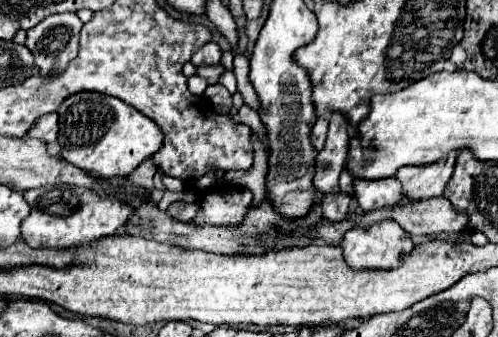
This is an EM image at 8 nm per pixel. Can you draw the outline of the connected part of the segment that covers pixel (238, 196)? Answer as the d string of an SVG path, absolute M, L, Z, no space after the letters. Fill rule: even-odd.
M226 187L226 193L220 195L220 189L214 193L200 195L198 203L202 205L202 211L196 215L194 223L216 223L216 225L236 225L242 223L242 217L246 213L246 207L252 203L252 193L248 189L240 187Z

